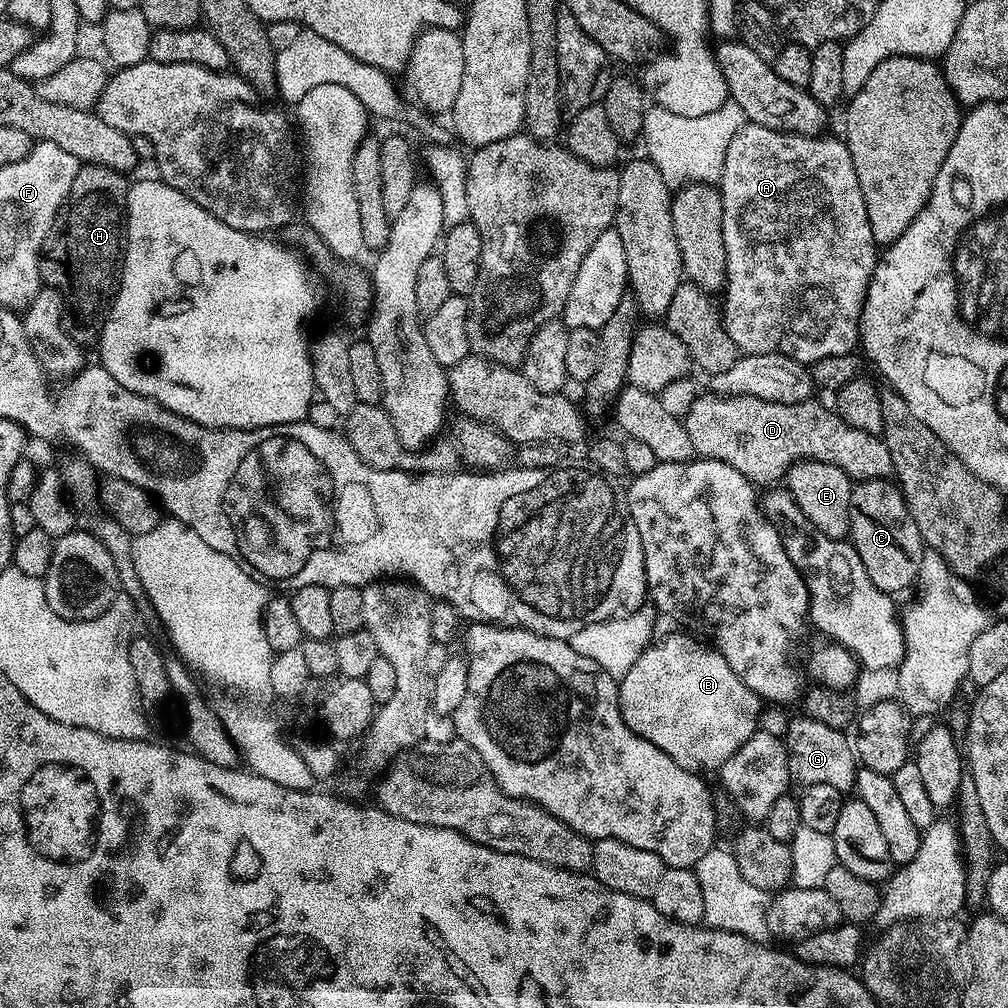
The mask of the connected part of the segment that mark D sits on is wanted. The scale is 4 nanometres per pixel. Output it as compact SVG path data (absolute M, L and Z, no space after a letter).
M697 395L682 418L693 453L734 466L753 485L772 486L783 481L788 468L799 460L830 462L854 482L883 480L893 475L890 450L883 439L866 430L854 430L831 407L823 408L819 399L779 404L753 396L707 395Z

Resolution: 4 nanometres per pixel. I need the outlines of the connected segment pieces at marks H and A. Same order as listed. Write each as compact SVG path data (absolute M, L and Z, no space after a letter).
M86 164L80 167L78 174L74 174L74 182L70 186L70 194L60 207L60 212L54 218L52 228L44 240L44 247L40 249L40 279L49 288L56 288L64 296L65 305L70 309L71 318L65 319L65 330L69 332L70 338L81 346L95 345L99 341L104 323L108 317L108 309L112 307L112 298L120 287L120 273L124 267L124 250L126 247L126 217L128 214L128 190L130 187L129 177L118 170L112 170L110 166L102 164Z
M748 122L739 128L726 150L722 174L718 181L722 198L722 238L726 246L725 282L722 289L722 319L726 334L734 338L736 347L744 354L782 354L794 358L799 364L810 366L818 358L830 358L834 354L846 354L857 347L860 338L860 311L868 293L868 283L876 269L878 245L870 230L870 218L866 218L866 198L862 198L862 186L858 186L858 174L854 174L854 162L843 139L836 140L829 134L803 136L797 132L779 132L766 126Z

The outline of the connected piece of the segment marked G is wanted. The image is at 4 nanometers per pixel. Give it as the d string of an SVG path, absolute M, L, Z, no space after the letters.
M797 714L782 732L782 739L788 755L788 774L793 785L800 784L809 788L815 784L826 786L855 785L858 761L851 739L834 726L826 726L826 722L814 722L814 718Z

